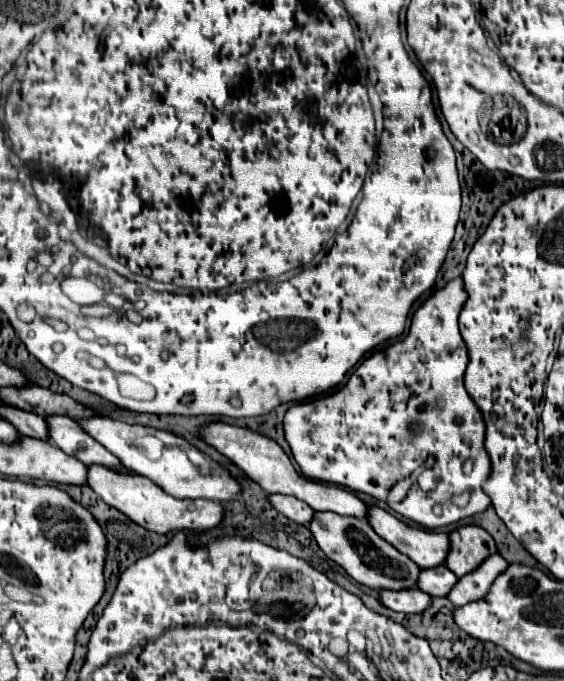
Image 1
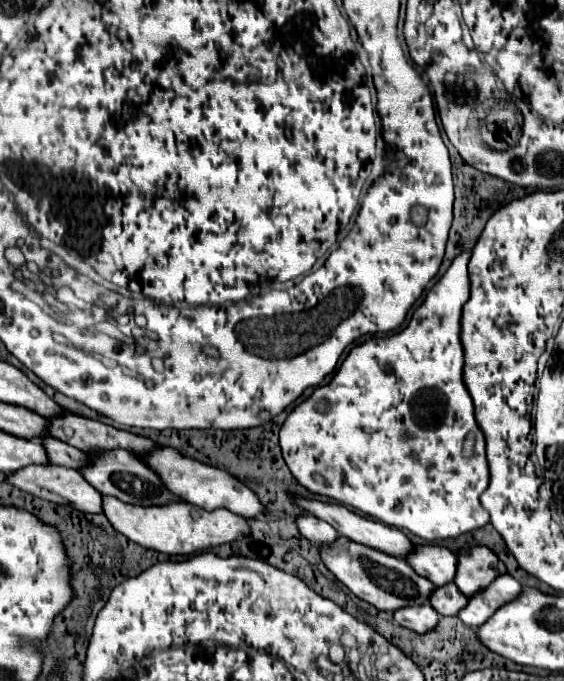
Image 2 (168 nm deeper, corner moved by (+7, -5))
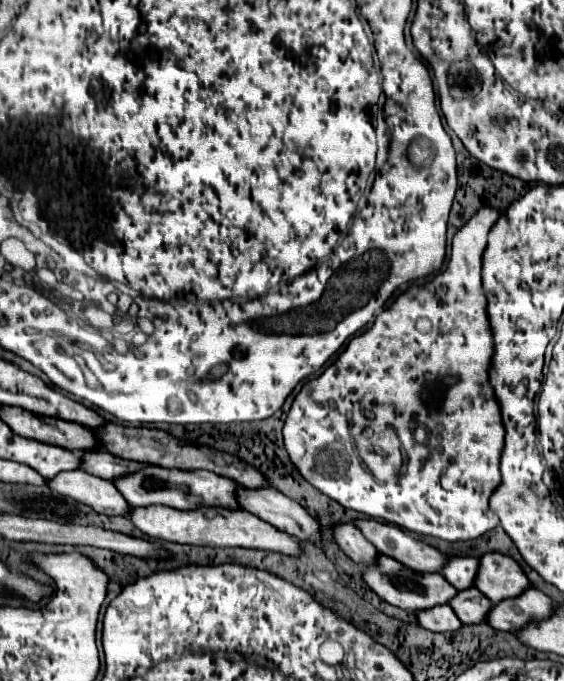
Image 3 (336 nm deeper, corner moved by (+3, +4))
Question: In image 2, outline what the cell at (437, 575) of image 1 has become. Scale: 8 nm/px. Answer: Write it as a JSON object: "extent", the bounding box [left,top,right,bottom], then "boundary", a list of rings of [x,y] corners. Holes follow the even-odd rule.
{"extent":[430,583,468,615],"boundary":[[[454,583],[436,587],[430,595],[430,605],[440,615],[456,615],[456,611],[460,611],[460,607],[464,607],[466,601],[468,601],[468,597],[460,595],[460,589]]]}

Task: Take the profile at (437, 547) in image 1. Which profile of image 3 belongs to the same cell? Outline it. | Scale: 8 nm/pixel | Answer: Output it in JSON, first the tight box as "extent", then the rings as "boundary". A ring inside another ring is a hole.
{"extent":[442,556,480,590],"boundary":[[[452,556],[452,558],[448,560],[448,566],[444,566],[442,574],[444,574],[444,578],[448,578],[448,582],[452,582],[452,586],[456,586],[458,590],[468,590],[470,586],[474,586],[478,566],[480,566],[480,560],[478,560],[478,558]]]}

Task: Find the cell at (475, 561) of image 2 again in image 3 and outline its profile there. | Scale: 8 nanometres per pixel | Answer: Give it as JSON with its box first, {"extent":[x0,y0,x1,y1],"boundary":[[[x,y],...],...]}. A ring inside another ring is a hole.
{"extent":[476,554,532,604],"boundary":[[[484,554],[480,558],[480,570],[476,576],[476,588],[492,600],[492,604],[516,598],[524,590],[532,588],[522,568],[504,554]]]}

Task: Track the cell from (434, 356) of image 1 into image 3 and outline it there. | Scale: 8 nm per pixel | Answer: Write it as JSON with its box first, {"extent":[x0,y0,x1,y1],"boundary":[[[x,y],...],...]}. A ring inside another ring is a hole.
{"extent":[284,206,504,542],"boundary":[[[482,206],[454,236],[452,242],[452,254],[450,254],[450,262],[448,266],[438,272],[432,280],[428,280],[426,284],[420,286],[410,286],[406,292],[402,292],[384,312],[378,314],[374,326],[370,330],[366,330],[360,336],[354,336],[348,344],[348,348],[336,358],[336,362],[332,366],[328,366],[318,378],[308,380],[302,390],[298,392],[298,396],[294,398],[294,404],[288,412],[286,424],[284,424],[284,446],[290,454],[292,464],[300,470],[300,474],[304,476],[304,480],[308,480],[312,486],[316,486],[322,494],[326,494],[328,498],[336,500],[338,504],[342,504],[344,508],[356,510],[360,514],[366,514],[374,520],[382,520],[400,528],[406,528],[410,532],[422,534],[422,536],[434,536],[434,538],[442,538],[446,542],[458,542],[458,540],[474,540],[484,536],[486,532],[490,532],[492,528],[496,528],[498,516],[490,510],[488,506],[488,498],[492,496],[492,492],[498,488],[498,484],[502,482],[500,478],[500,454],[504,448],[504,426],[500,420],[500,404],[496,400],[494,388],[490,384],[490,366],[492,366],[492,352],[494,352],[494,344],[492,344],[492,328],[490,328],[490,320],[486,316],[486,296],[482,290],[482,278],[480,278],[480,266],[482,266],[482,254],[486,248],[486,238],[490,228],[496,224],[496,220],[502,216],[504,212],[494,208],[494,206]],[[420,320],[420,326],[418,326]],[[434,322],[434,324],[432,324]],[[398,412],[406,412],[404,418],[398,418]],[[394,422],[408,422],[406,426],[410,428],[412,422],[420,422],[422,424],[422,438],[420,444],[414,444],[414,438],[400,438]]]}

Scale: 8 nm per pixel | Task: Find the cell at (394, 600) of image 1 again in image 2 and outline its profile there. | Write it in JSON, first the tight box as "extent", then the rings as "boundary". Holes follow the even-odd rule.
{"extent":[394,605,440,633],"boundary":[[[414,605],[414,607],[400,607],[394,611],[394,623],[412,629],[416,633],[426,633],[436,625],[440,615],[432,609],[432,605]]]}

